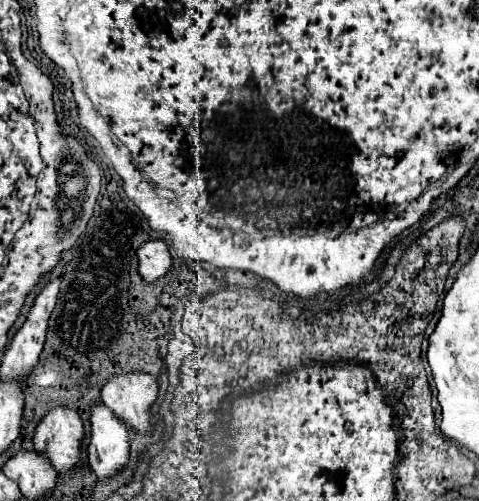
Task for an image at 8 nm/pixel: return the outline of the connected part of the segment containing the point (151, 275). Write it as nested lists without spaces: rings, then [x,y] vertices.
[[[165,241],[143,243],[137,249],[137,257],[139,257],[139,275],[147,283],[159,281],[173,267],[173,259],[171,259],[171,253],[169,253],[169,247],[165,245]]]

